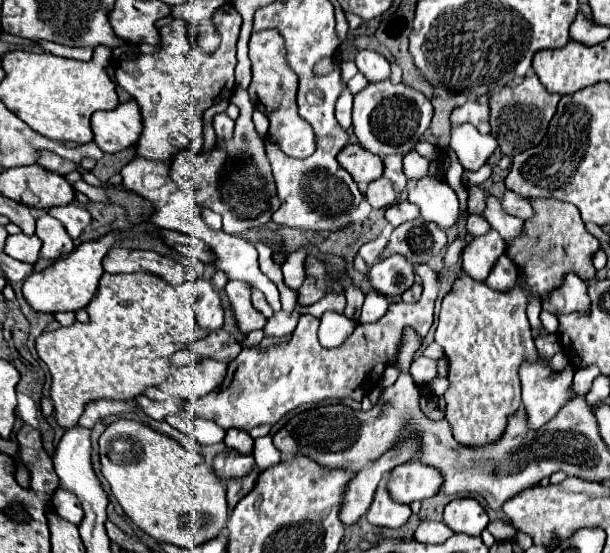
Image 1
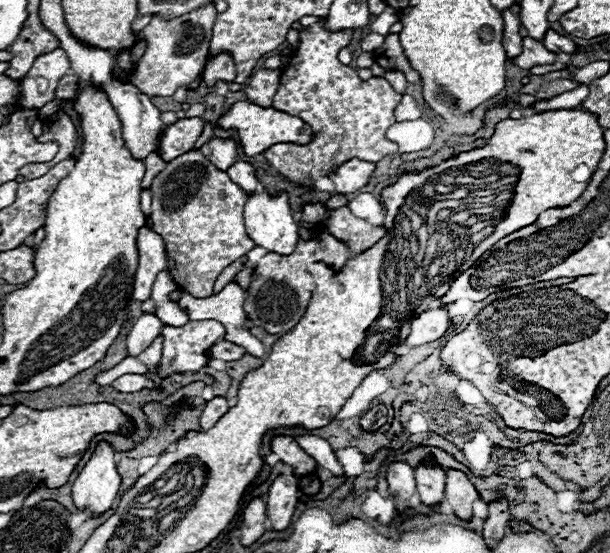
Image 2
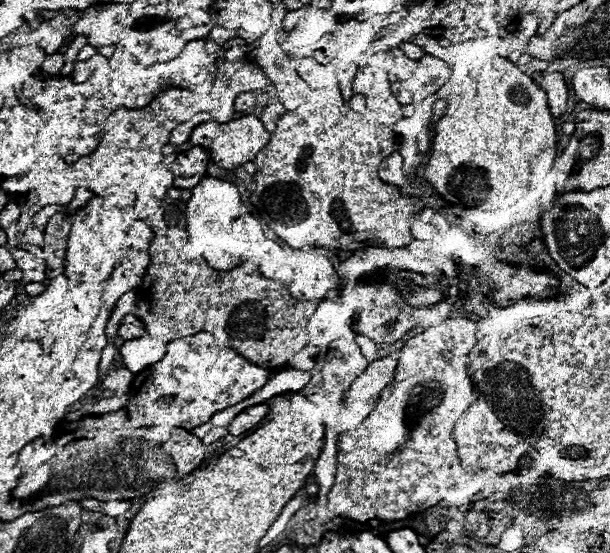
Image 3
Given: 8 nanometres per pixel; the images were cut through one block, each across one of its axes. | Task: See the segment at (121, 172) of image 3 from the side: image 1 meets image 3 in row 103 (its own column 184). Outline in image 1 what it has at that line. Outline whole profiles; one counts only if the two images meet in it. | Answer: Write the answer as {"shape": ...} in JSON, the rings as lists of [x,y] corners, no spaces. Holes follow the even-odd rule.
{"shape":[[[237,87],[230,102],[240,108],[232,140],[218,144],[208,154],[194,154],[190,150],[180,152],[180,156],[176,156],[170,166],[170,178],[176,184],[182,180],[190,180],[196,194],[196,202],[222,216],[224,232],[240,234],[248,228],[258,228],[270,222],[270,216],[280,206],[280,200],[276,196],[272,168],[268,164],[268,158],[264,156],[264,140],[252,124],[254,105],[250,102],[247,90]]]}

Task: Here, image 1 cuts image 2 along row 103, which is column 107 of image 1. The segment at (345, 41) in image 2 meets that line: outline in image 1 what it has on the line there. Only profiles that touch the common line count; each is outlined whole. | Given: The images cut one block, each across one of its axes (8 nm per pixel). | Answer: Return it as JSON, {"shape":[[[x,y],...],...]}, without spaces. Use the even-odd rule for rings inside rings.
{"shape":[[[104,274],[96,296],[86,306],[90,322],[74,322],[68,328],[44,332],[36,338],[36,350],[52,374],[54,414],[60,426],[74,428],[88,402],[94,400],[132,400],[148,386],[160,384],[170,374],[170,356],[176,350],[202,340],[208,332],[200,328],[192,302],[180,302],[170,284],[152,274]]]}

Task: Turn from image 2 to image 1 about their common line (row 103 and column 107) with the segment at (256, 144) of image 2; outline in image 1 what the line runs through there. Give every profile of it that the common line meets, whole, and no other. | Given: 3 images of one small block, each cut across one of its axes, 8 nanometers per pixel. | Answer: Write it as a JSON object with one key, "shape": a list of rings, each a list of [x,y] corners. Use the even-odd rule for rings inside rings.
{"shape":[[[110,234],[110,236],[104,236],[94,242],[82,242],[74,252],[70,252],[66,258],[58,260],[54,266],[46,268],[44,272],[30,274],[22,284],[22,296],[28,302],[28,306],[34,312],[48,312],[48,314],[84,308],[92,300],[92,296],[98,288],[98,280],[104,274],[102,256],[118,240],[120,240],[120,234]]]}

